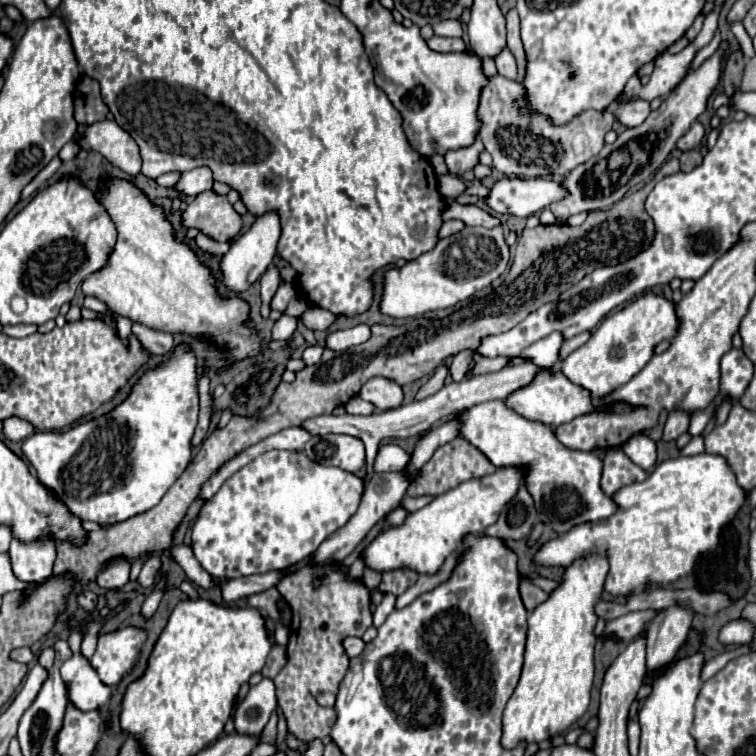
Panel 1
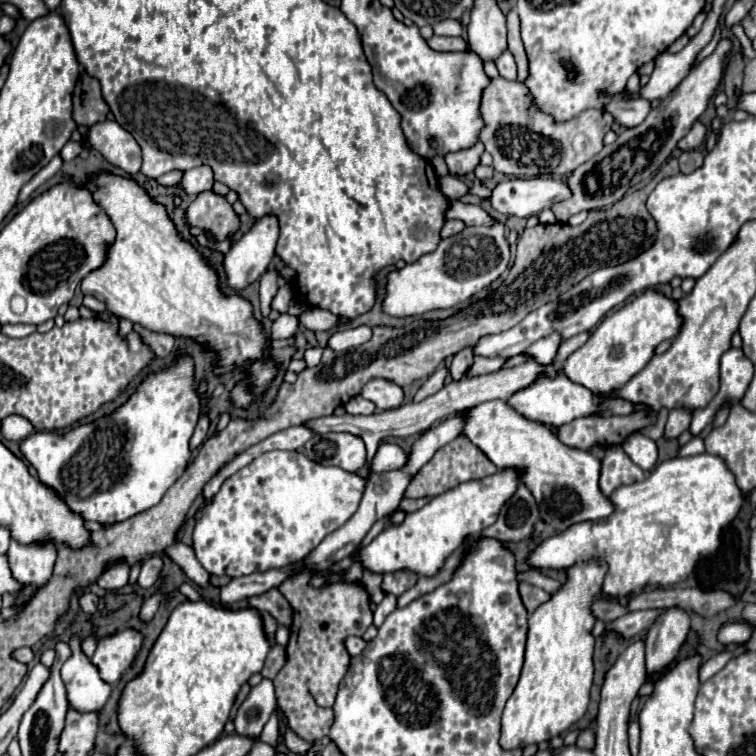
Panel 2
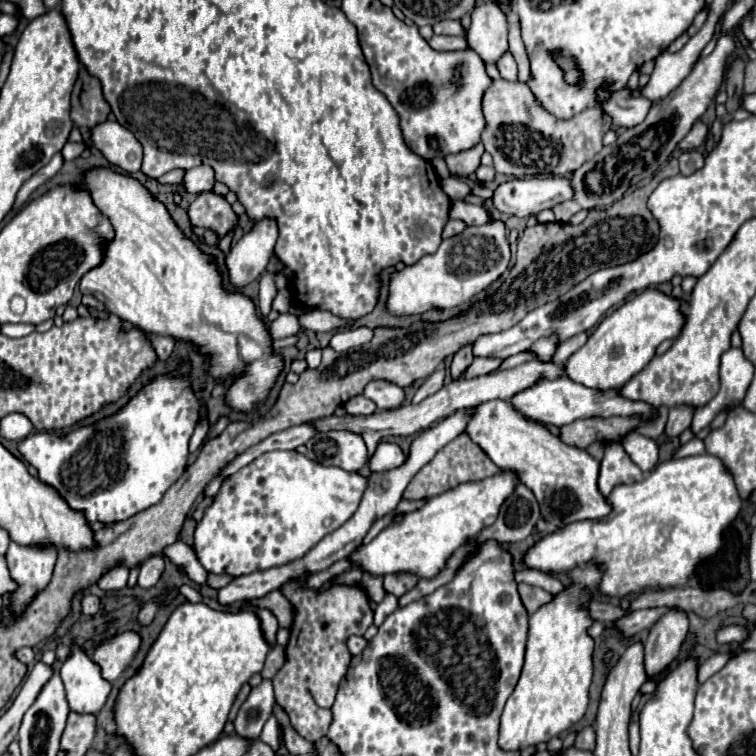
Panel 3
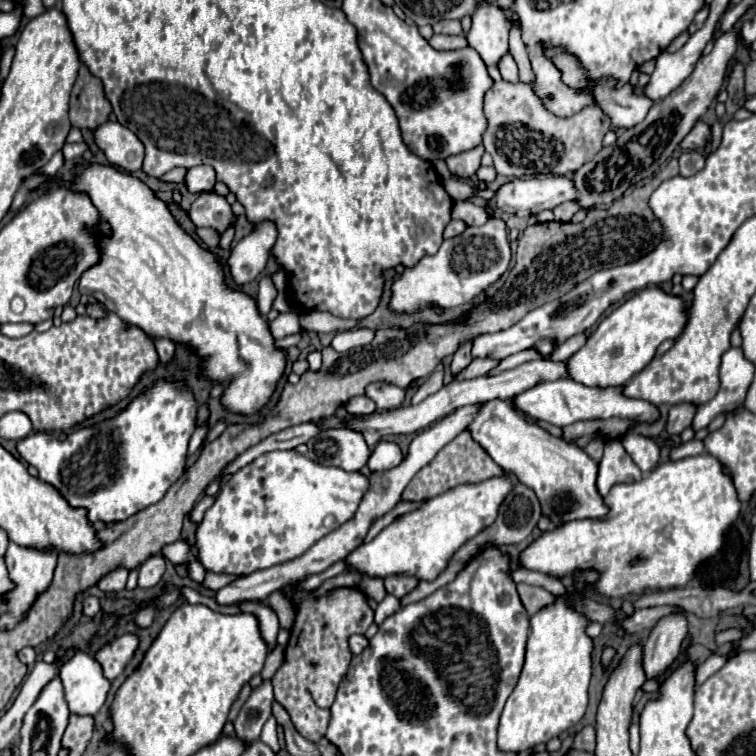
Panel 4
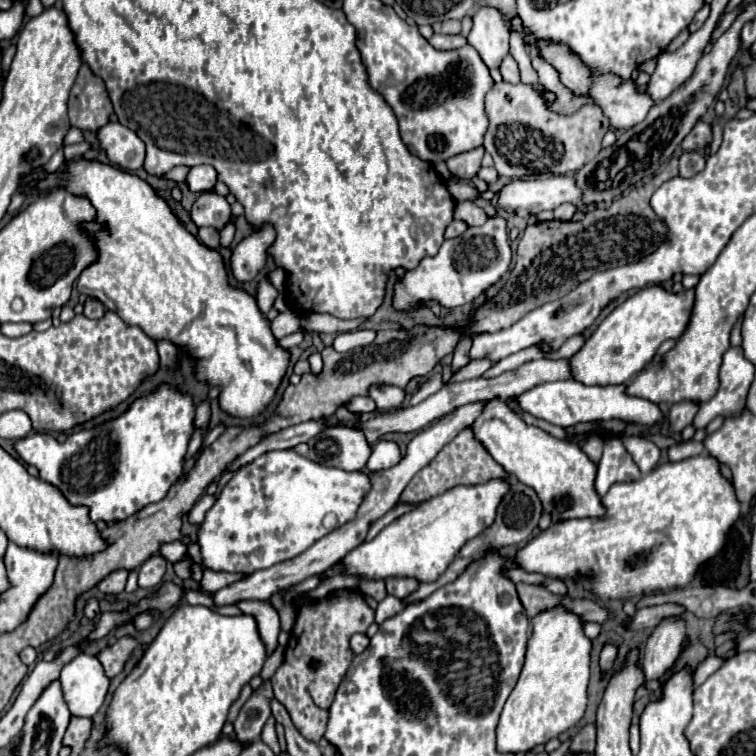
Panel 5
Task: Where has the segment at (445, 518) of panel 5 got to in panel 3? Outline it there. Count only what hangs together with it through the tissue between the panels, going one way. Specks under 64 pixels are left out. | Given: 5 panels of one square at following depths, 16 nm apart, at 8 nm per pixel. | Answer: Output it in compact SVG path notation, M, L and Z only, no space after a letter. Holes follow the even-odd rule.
M502 470L480 482L464 482L430 498L420 510L404 514L400 522L386 526L370 544L360 546L350 558L370 574L384 576L394 572L412 572L416 576L434 578L456 548L460 548L468 538L478 536L496 520L500 506L516 490L516 484L518 476L512 470Z

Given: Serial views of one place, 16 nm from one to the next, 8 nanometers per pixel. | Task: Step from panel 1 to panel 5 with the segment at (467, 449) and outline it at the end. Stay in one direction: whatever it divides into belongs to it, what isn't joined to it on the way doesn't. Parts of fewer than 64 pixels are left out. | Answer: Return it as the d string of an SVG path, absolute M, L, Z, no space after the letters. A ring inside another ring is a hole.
M466 428L450 444L446 444L428 466L424 466L410 480L410 484L404 488L404 492L400 496L400 502L424 502L424 500L430 500L432 496L444 494L446 490L454 488L454 486L480 484L480 482L486 482L492 478L502 478L502 476L508 476L508 472L492 460L492 456L482 448L480 442L474 440L472 432Z

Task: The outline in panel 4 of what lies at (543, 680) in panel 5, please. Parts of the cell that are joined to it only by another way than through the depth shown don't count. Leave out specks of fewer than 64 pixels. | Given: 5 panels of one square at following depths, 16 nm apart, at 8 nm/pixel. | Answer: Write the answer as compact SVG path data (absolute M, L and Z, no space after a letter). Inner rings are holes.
M594 568L586 570L574 570L572 582L574 588L566 590L564 594L556 596L556 600L544 608L540 608L534 616L530 616L530 634L528 634L528 646L526 646L526 662L520 674L520 680L510 694L502 716L500 716L500 728L498 728L498 744L504 752L522 752L526 748L532 748L536 744L548 742L550 738L562 734L564 730L572 728L586 712L588 706L588 686L592 678L592 638L586 634L586 628L592 624L584 612L576 610L578 602L586 600L586 590L594 592L594 586L598 582L600 574Z

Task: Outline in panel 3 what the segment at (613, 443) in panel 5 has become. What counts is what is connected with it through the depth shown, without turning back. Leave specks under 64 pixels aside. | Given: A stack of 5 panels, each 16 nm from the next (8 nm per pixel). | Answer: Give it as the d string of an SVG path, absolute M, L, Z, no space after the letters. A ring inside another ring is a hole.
M606 444L604 458L600 462L600 478L598 478L598 488L604 496L608 496L612 488L620 484L640 482L642 478L644 472L630 460L622 444Z

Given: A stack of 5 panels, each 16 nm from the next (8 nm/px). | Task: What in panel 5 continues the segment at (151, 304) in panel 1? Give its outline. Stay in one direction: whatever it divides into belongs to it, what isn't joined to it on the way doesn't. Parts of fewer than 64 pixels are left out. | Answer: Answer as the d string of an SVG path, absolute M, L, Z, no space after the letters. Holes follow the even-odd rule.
M74 160L74 162L70 164L70 168L68 168L68 176L64 176L62 172L56 172L56 174L44 174L42 170L36 170L32 176L40 176L42 182L40 182L34 190L30 190L30 192L50 190L52 186L62 186L62 188L70 190L72 194L88 196L90 202L92 202L92 206L98 210L98 220L96 220L94 224L86 224L86 226L84 226L84 228L88 228L88 232L94 236L94 242L96 242L96 248L98 248L98 262L92 264L92 266L88 266L88 268L82 272L82 276L78 278L76 286L78 286L80 294L86 294L86 296L98 298L98 300L106 306L106 310L116 312L126 324L142 328L150 338L154 338L154 340L166 338L166 340L172 340L172 342L178 344L178 346L184 346L192 356L198 358L196 378L198 378L198 380L206 380L206 382L210 382L210 386L220 386L220 388L222 388L222 394L220 394L220 406L222 406L222 410L226 410L228 414L240 416L240 418L250 418L250 416L260 414L260 412L266 408L266 404L272 400L272 396L274 396L274 392L276 392L276 388L278 388L282 376L284 376L284 372L286 372L286 366L288 366L288 352L286 352L284 348L276 346L276 338L274 338L272 332L270 332L270 322L268 322L268 320L262 316L262 312L258 310L256 298L252 298L252 296L246 294L244 290L240 290L240 288L232 288L232 286L228 284L228 280L226 280L226 268L224 268L224 264L222 264L220 254L208 250L198 238L194 238L190 232L186 232L186 228L184 228L184 226L176 220L176 216L170 212L168 204L166 204L162 198L158 198L156 192L154 192L144 180L140 180L138 176L134 176L134 174L130 174L130 172L124 172L124 170L116 168L116 166L100 164L100 162ZM102 224L106 224L108 230L102 230Z

